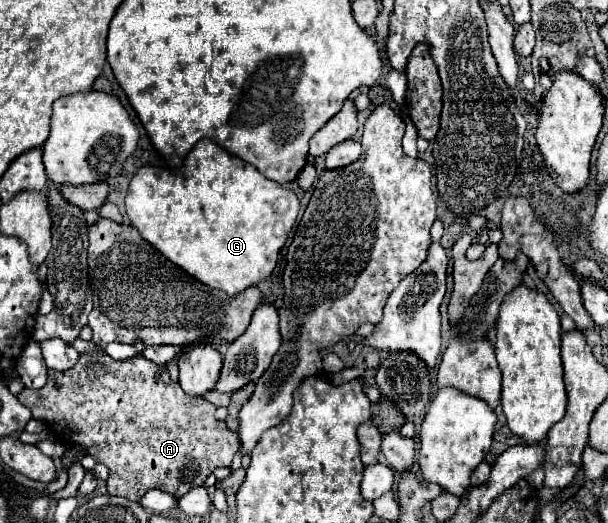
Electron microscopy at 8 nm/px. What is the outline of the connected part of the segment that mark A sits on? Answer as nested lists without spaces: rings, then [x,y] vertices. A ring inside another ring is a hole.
[[[105,351],[81,353],[69,371],[49,371],[49,379],[41,389],[23,389],[17,399],[31,409],[33,417],[49,427],[49,433],[63,445],[81,449],[97,463],[109,467],[107,491],[125,499],[139,499],[149,489],[161,489],[181,499],[189,489],[203,485],[215,467],[231,467],[239,451],[237,435],[227,429],[225,421],[215,417],[215,405],[203,397],[189,397],[179,383],[171,383],[167,369],[133,357],[115,361]]]

